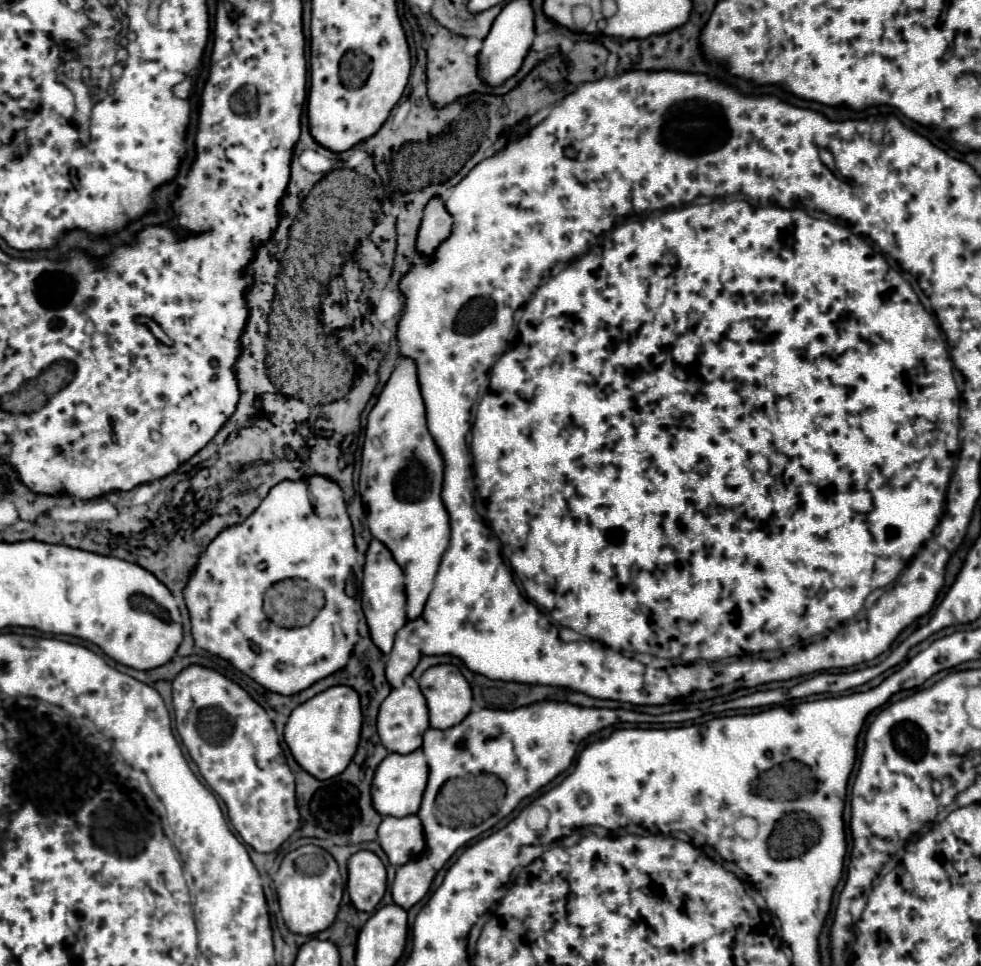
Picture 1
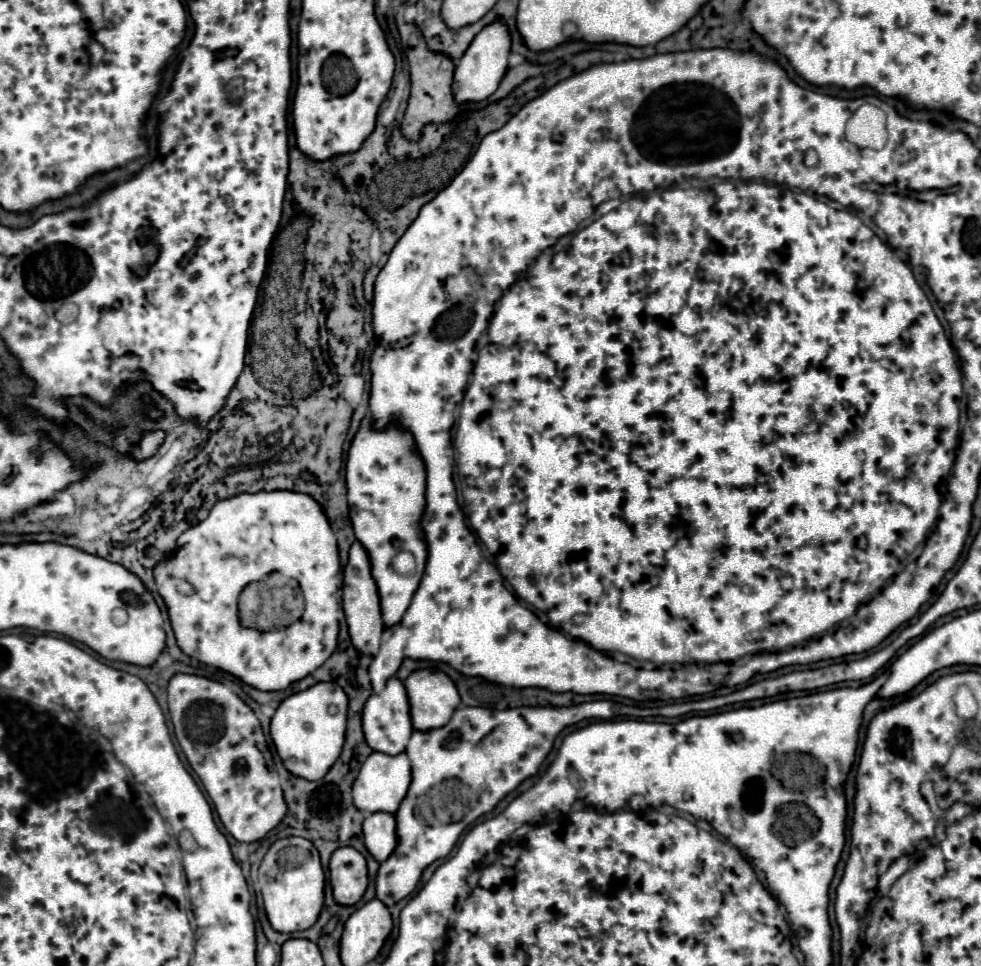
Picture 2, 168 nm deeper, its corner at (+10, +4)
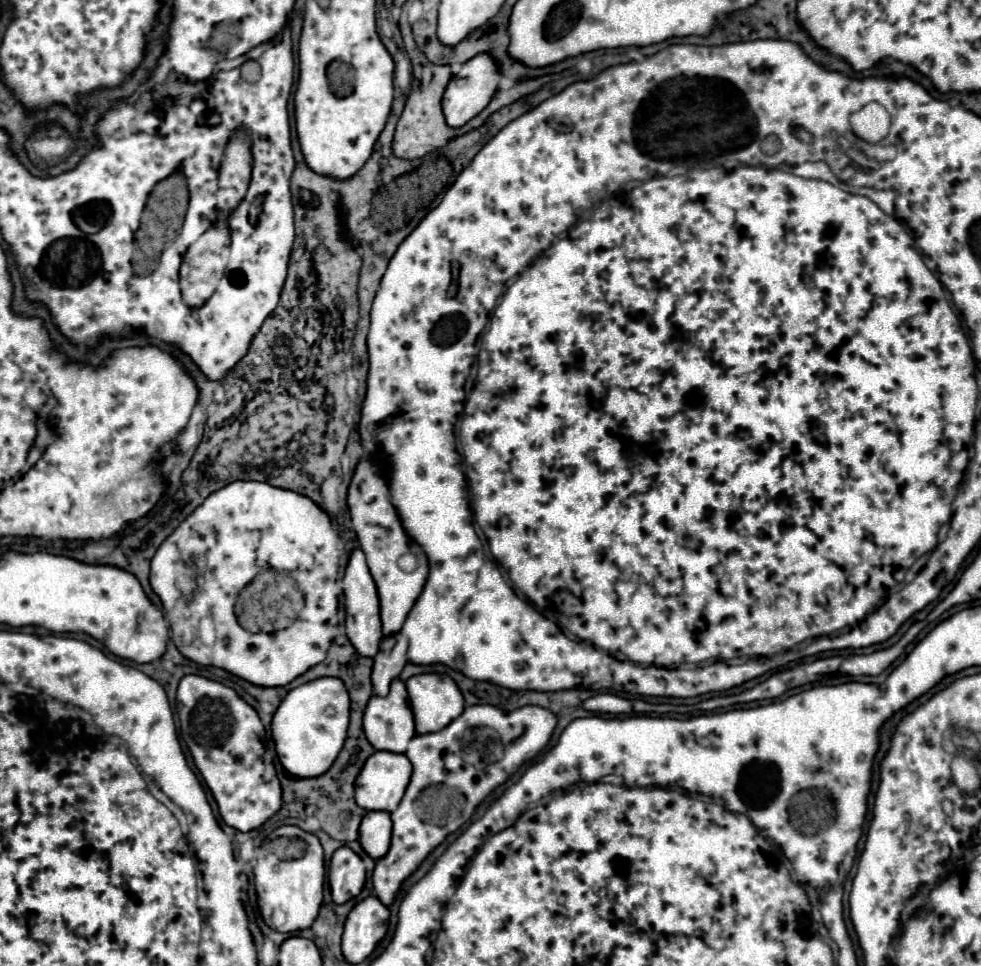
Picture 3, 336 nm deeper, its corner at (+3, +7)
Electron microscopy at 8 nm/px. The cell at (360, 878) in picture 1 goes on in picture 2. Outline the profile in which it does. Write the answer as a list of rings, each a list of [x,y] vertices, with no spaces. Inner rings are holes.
[[[338,847],[330,859],[330,881],[340,905],[356,905],[368,887],[368,865],[354,847]]]

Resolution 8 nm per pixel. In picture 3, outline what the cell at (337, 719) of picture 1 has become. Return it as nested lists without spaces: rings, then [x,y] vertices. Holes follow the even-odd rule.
[[[317,678],[293,688],[271,720],[271,738],[281,766],[297,778],[321,776],[343,748],[349,726],[349,694],[339,678]]]

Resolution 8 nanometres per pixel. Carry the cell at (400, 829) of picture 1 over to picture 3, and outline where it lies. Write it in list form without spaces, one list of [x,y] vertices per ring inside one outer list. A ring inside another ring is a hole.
[[[367,812],[359,826],[359,844],[373,858],[379,860],[387,854],[391,840],[391,818],[387,812]]]

